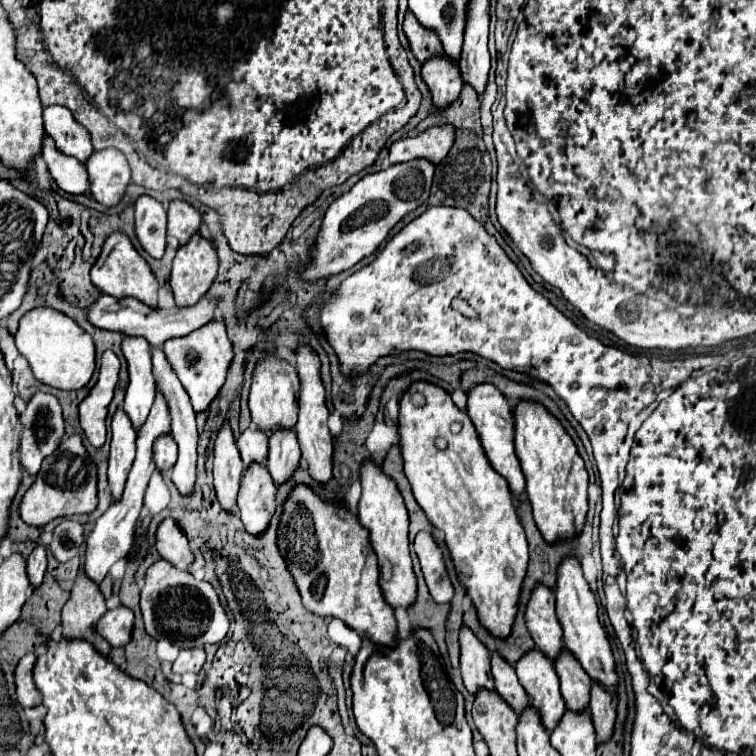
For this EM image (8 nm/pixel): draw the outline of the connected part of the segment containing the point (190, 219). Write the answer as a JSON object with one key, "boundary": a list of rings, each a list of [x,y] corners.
{"boundary":[[[172,201],[168,207],[168,235],[174,235],[180,245],[200,231],[202,215],[186,201]]]}

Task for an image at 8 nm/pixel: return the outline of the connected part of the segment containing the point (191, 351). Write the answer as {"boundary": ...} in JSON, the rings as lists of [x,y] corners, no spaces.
{"boundary":[[[212,321],[210,325],[200,327],[198,331],[192,331],[186,337],[180,339],[172,339],[170,343],[164,343],[164,353],[174,369],[174,373],[178,375],[182,387],[186,389],[192,407],[196,413],[208,411],[210,403],[214,401],[214,397],[220,393],[224,381],[226,381],[226,373],[228,367],[234,359],[234,351],[232,351],[232,343],[226,335],[226,327],[220,321]]]}

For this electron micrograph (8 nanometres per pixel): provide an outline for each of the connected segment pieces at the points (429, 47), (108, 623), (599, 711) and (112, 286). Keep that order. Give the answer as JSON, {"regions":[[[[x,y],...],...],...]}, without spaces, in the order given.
{"regions":[[[[408,11],[404,25],[402,25],[406,37],[408,37],[408,45],[414,53],[414,57],[418,59],[418,63],[424,63],[430,57],[440,57],[444,51],[440,51],[440,39],[436,39],[436,35],[432,35],[432,31],[424,31],[424,27],[420,27],[420,23],[416,23],[416,17]]],[[[120,605],[112,611],[106,611],[106,615],[98,621],[96,631],[112,645],[112,647],[124,647],[130,641],[132,635],[132,623],[134,623],[134,613]]],[[[598,683],[592,685],[592,699],[590,699],[590,717],[596,729],[598,743],[604,743],[612,737],[614,721],[616,721],[616,709],[612,705],[612,695],[598,687]]],[[[112,233],[102,247],[100,259],[96,261],[96,265],[92,267],[92,283],[106,295],[112,295],[116,299],[124,299],[124,297],[134,297],[142,303],[146,303],[148,307],[156,309],[158,307],[158,281],[154,277],[154,273],[150,271],[150,265],[138,255],[138,251],[132,247],[130,239],[124,233]]]]}

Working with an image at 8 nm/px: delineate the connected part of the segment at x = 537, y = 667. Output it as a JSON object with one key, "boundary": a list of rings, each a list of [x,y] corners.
{"boundary":[[[534,649],[516,663],[516,675],[530,697],[530,705],[538,711],[542,725],[548,731],[554,731],[566,711],[554,663]]]}

